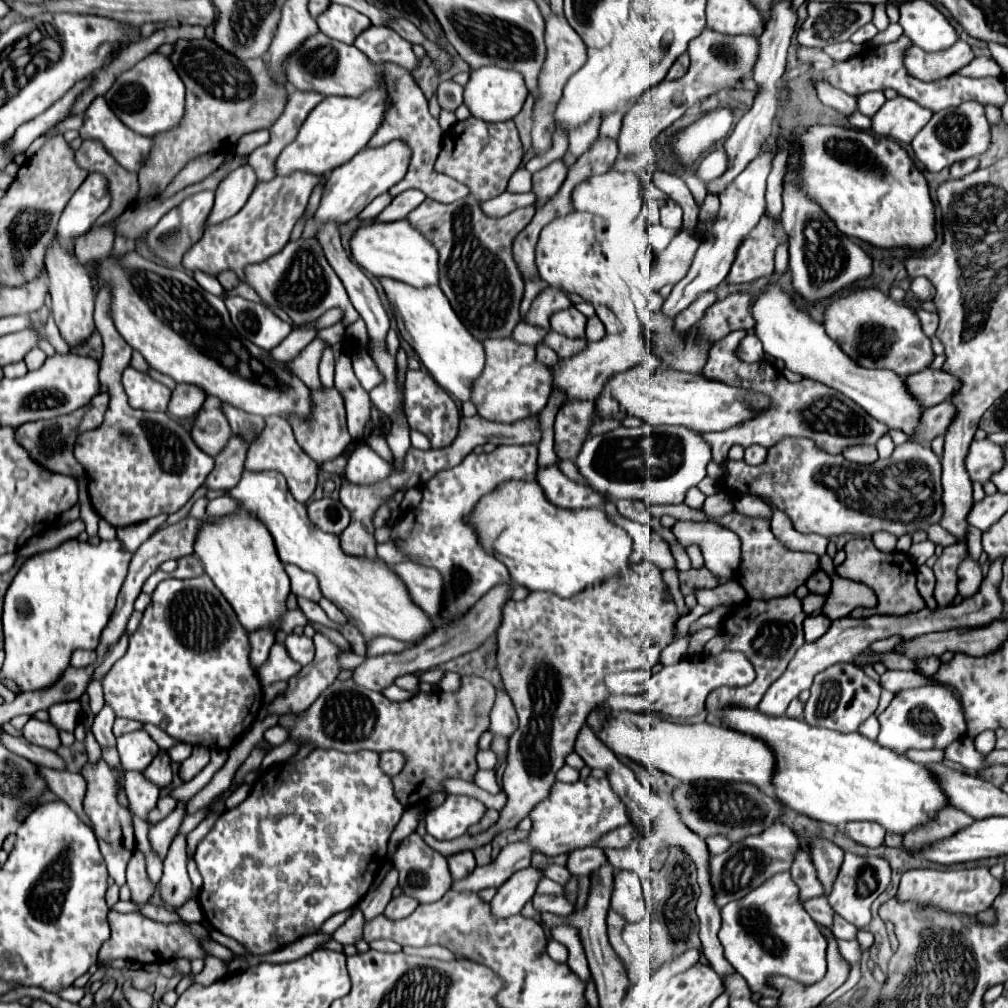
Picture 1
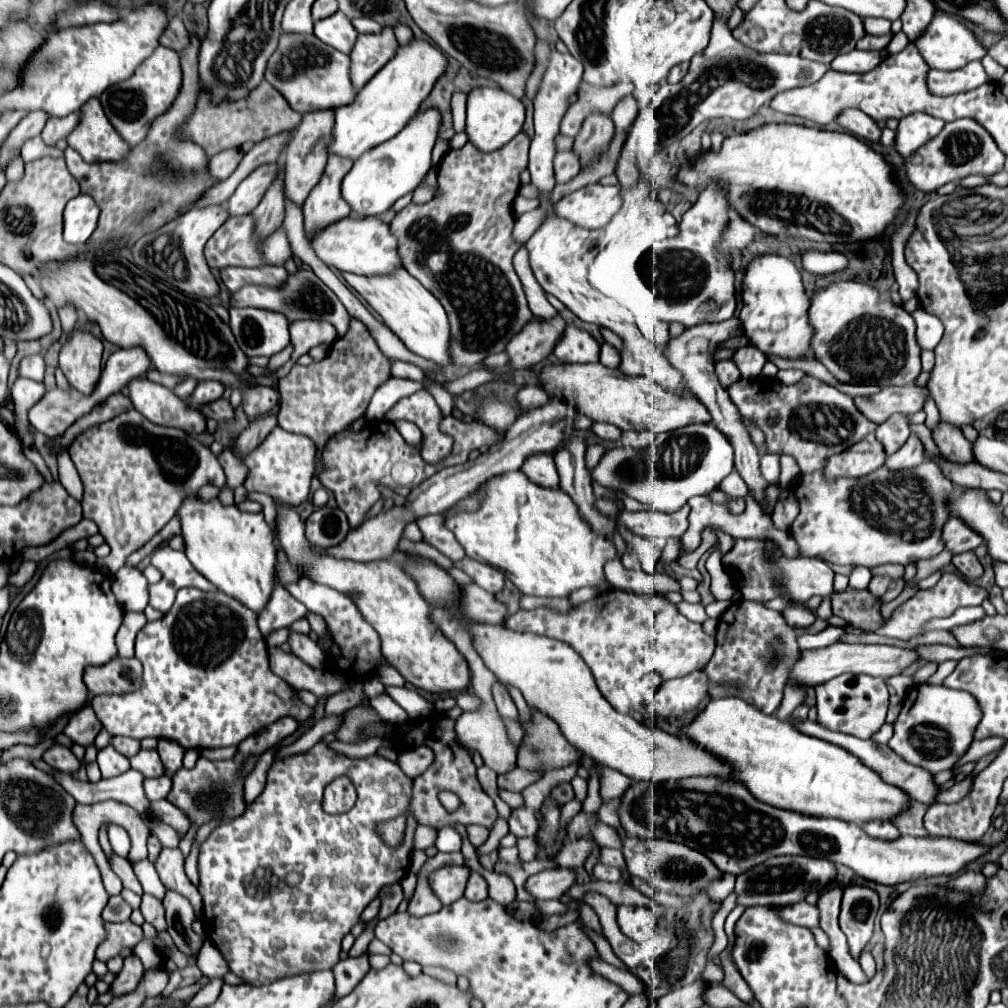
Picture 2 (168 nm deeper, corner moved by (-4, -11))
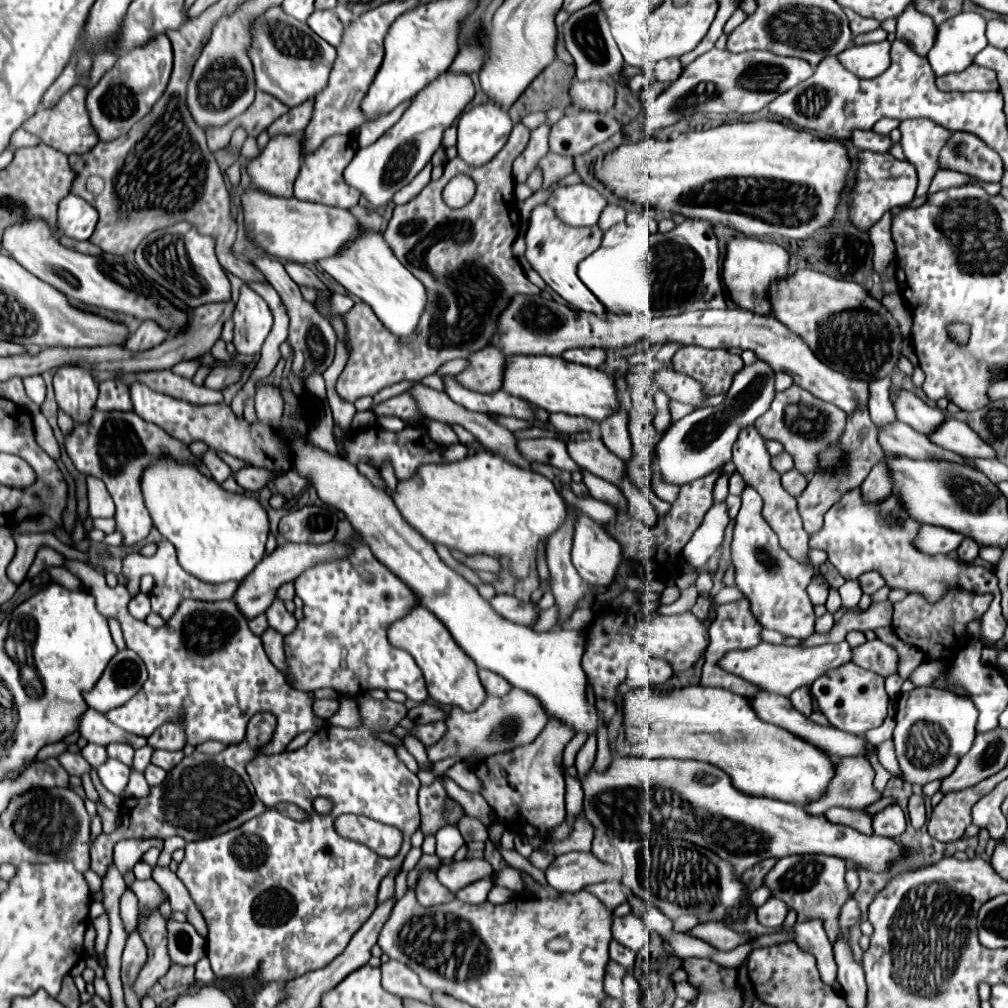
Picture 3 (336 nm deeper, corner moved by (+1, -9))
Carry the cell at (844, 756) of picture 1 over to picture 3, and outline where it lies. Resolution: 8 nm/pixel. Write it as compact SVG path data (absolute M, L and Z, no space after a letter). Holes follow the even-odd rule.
M702 685L670 693L654 693L650 687L626 693L622 737L614 743L612 749L616 749L618 755L626 753L650 759L700 759L726 771L732 779L732 785L742 793L752 793L754 797L776 797L778 801L788 801L794 805L810 805L812 801L824 797L824 789L828 789L828 781L832 781L832 773L836 771L836 765L832 765L832 759L822 749L778 725L762 721L746 697Z

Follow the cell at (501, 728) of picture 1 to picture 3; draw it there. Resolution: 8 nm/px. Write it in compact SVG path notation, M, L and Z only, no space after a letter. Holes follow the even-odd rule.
M480 669L478 675L480 675L480 681L482 681L482 685L484 685L488 695L504 697L512 689L512 685L508 685L508 681L504 681L504 677L500 677L500 675L496 675L496 673L488 671L488 669Z

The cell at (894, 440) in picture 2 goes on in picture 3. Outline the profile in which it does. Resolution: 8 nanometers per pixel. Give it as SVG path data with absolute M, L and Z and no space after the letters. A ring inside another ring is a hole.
M890 377L870 383L868 411L870 411L872 423L878 429L882 429L884 425L890 425L892 421L896 421L896 411L892 411L892 403L888 399L888 387L890 387Z

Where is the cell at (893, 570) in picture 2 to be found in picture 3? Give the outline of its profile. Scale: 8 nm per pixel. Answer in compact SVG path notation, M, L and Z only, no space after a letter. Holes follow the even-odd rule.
M868 571L864 575L860 575L860 585L862 585L862 591L864 593L876 593L880 587L884 587L884 579L880 577L880 573L876 571Z

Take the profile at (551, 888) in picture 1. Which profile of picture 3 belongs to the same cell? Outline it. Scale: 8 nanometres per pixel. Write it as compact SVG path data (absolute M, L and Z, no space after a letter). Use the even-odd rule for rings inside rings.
M606 975L604 989L610 997L622 997L622 979L618 979L614 975Z

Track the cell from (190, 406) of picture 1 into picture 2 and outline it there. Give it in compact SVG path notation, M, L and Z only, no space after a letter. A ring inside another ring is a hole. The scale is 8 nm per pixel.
M201 381L197 385L197 389L193 391L193 395L189 397L189 405L193 409L197 409L203 403L211 403L211 401L219 399L223 395L223 391L225 391L225 385L221 385L217 381Z

